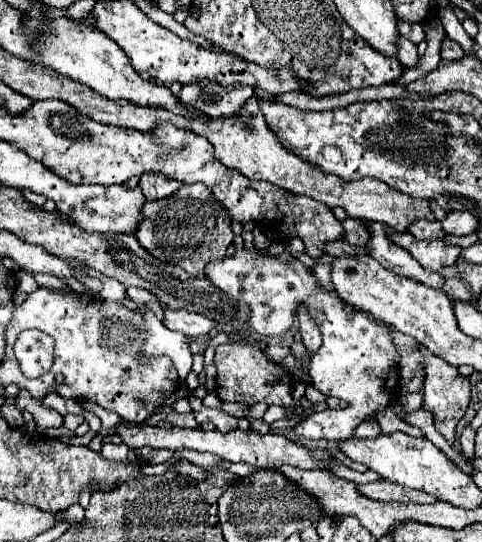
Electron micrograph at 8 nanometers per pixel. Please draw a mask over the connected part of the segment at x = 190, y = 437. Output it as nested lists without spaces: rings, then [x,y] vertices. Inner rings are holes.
[[[119,426],[117,428],[121,440],[129,446],[129,448],[141,448],[141,446],[151,446],[151,448],[167,448],[167,450],[183,450],[183,448],[189,448],[189,450],[197,450],[197,452],[211,452],[211,454],[217,454],[221,456],[223,460],[227,462],[247,462],[247,464],[253,464],[257,468],[271,468],[271,466],[283,466],[283,464],[289,464],[289,466],[297,466],[297,468],[303,468],[303,470],[313,470],[313,468],[327,468],[325,462],[321,460],[315,460],[313,454],[309,452],[307,446],[301,446],[299,442],[293,442],[281,434],[257,434],[253,430],[233,430],[229,434],[221,434],[221,432],[203,432],[199,428],[195,430],[189,430],[189,428],[171,428],[171,430],[165,430],[165,428],[157,428],[157,426]]]

